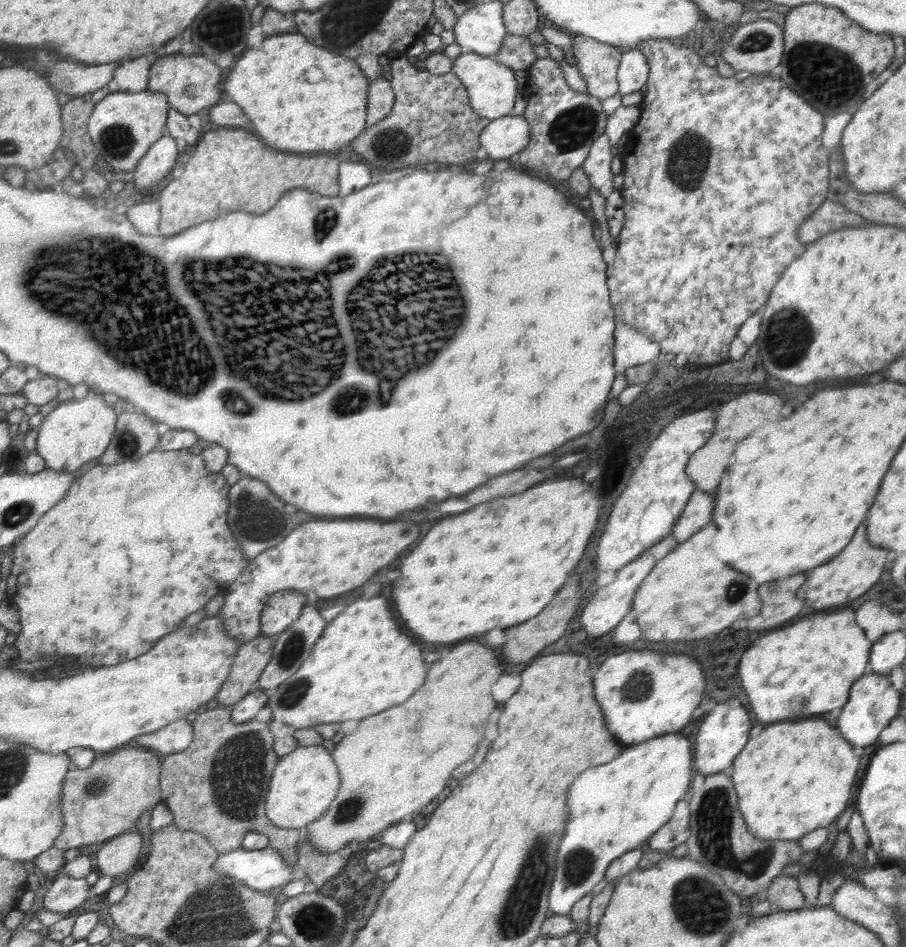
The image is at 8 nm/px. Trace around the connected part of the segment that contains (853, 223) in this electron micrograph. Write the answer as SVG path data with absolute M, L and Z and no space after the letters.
M827 200L808 217L808 222L804 222L804 226L800 226L800 242L810 244L810 242L818 240L820 236L827 236L830 232L870 224L873 222L868 221L863 215L856 215L840 203Z

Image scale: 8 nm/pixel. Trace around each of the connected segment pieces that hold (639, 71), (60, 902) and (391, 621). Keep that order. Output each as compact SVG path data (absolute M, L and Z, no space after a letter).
M637 48L624 49L617 70L618 94L638 92L649 77L649 64L643 52Z
M63 874L47 892L44 907L54 913L72 912L90 899L91 888L86 879L76 879Z
M374 596L366 600L358 598L336 620L327 623L327 626L322 635L324 638L316 641L311 656L303 662L304 670L300 670L296 678L284 681L284 686L277 686L273 690L265 689L268 693L267 706L272 709L274 721L296 729L313 727L315 724L342 723L345 720L362 721L366 716L406 702L406 698L410 698L414 690L424 684L426 666L420 648L396 622L384 596Z

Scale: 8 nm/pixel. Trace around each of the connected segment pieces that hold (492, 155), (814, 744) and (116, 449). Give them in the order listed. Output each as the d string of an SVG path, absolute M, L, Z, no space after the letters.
M507 115L491 120L484 128L480 142L490 159L515 159L530 142L530 125L520 115Z
M823 719L802 720L802 722L778 722L778 724L772 724L772 726L764 728L756 738L752 738L752 742L748 742L748 746L744 746L744 754L740 754L740 758L736 758L736 766L734 766L734 772L732 772L732 782L736 782L736 792L740 794L740 810L744 810L744 820L748 822L748 830L752 830L756 834L756 838L766 840L766 842L798 841L808 832L832 824L846 810L846 804L850 800L852 782L854 782L856 772L858 772L858 756L854 754L852 744L847 739L844 740L840 733L837 728L832 728Z
M122 414L119 416L118 432L109 446L108 452L100 458L100 464L116 465L130 460L140 460L154 452L161 438L158 432L159 423L150 415Z

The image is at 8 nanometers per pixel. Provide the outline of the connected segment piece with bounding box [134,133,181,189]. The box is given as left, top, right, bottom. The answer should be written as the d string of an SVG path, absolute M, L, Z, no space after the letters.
M169 133L161 138L135 171L135 181L138 188L152 188L166 180L172 168L178 165L181 159L177 138Z

